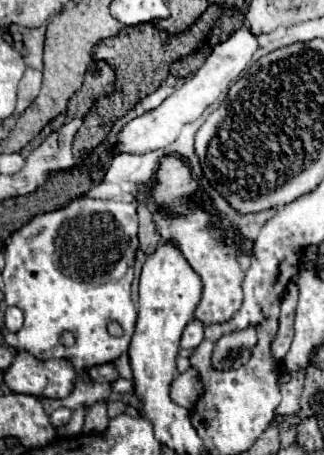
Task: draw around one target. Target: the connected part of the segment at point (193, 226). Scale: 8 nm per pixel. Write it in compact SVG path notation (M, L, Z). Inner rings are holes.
M164 155L154 177L154 185L146 193L158 207L154 213L154 225L160 235L160 245L174 243L182 251L188 265L202 279L202 299L196 307L194 319L202 321L204 325L230 321L242 305L244 271L238 265L238 255L242 255L242 249L240 243L230 241L226 231L214 223L214 213L204 209L198 201L200 179L192 173L186 159L178 155Z

